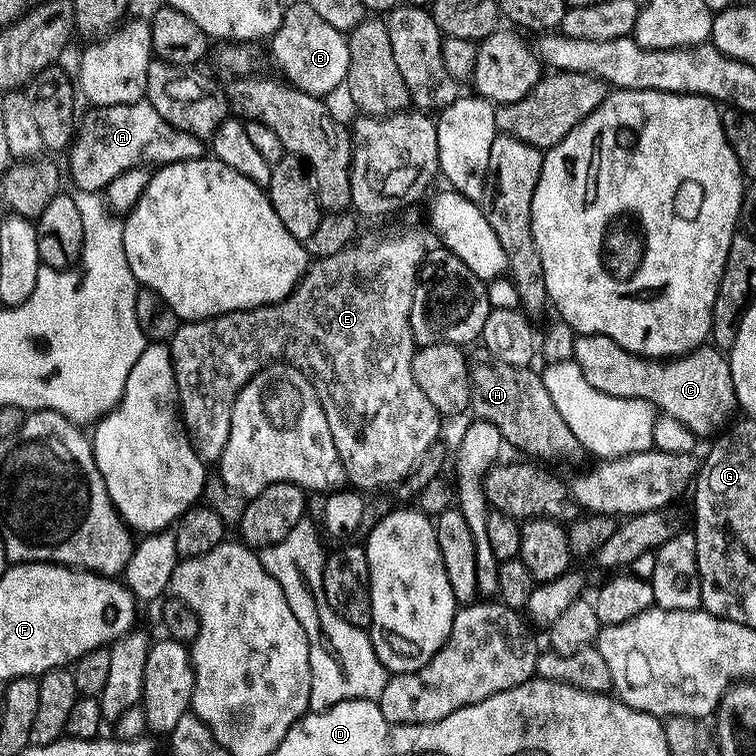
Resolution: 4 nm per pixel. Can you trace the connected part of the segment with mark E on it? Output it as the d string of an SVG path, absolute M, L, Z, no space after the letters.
M396 232L393 236L380 236L377 240L370 241L369 244L360 243L353 243L338 254L309 263L307 272L296 283L291 294L284 300L279 300L277 304L263 304L257 308L247 308L237 312L227 312L221 316L212 316L209 320L189 320L181 323L180 329L175 332L170 341L174 378L176 379L176 398L178 411L184 421L188 439L192 441L192 447L196 449L201 460L205 462L219 461L222 450L226 446L226 438L230 434L230 414L237 393L240 392L242 386L246 386L246 382L250 382L254 373L261 372L265 364L273 362L292 364L295 368L306 370L307 378L322 402L326 422L330 422L330 434L334 438L334 446L338 450L338 458L344 467L347 483L357 489L388 488L391 484L392 487L399 485L400 481L407 478L412 473L413 468L420 463L426 450L430 450L430 446L441 439L441 413L436 411L434 402L430 402L430 398L426 398L426 394L422 394L418 382L414 382L414 370L412 369L414 341L408 319L414 302L414 290L420 275L420 265L426 259L424 236L420 232Z

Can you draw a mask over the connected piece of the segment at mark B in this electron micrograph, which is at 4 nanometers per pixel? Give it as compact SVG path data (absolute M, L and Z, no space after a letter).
M307 2L284 8L284 17L278 30L270 37L270 44L272 56L280 67L279 75L306 94L328 98L339 84L341 87L347 81L350 66L347 35L334 30L334 26L324 21Z

